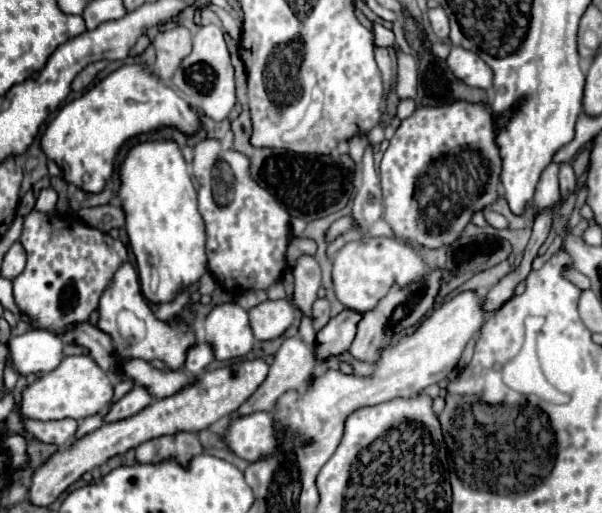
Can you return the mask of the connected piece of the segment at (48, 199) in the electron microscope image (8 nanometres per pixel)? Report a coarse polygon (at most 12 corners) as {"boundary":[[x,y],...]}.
{"boundary":[[46,188],[36,200],[38,212],[54,212],[56,190]]}

